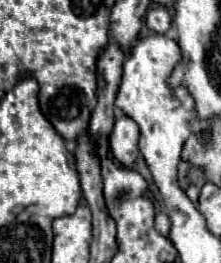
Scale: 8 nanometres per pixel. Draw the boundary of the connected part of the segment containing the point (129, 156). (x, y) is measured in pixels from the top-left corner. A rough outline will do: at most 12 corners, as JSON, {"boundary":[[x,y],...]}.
{"boundary":[[119,117],[109,137],[113,157],[131,167],[139,155],[139,127]]}

